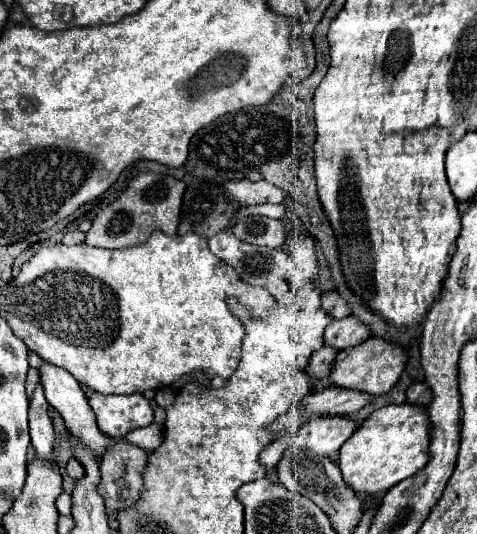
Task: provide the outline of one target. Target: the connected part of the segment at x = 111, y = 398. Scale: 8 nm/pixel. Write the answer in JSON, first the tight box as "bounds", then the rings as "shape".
{"bounds":[88,393,154,439],"shape":[[[94,393],[88,399],[88,403],[96,415],[98,429],[112,439],[122,439],[126,437],[126,433],[138,427],[146,427],[154,421],[154,409],[142,393],[132,395]]]}

